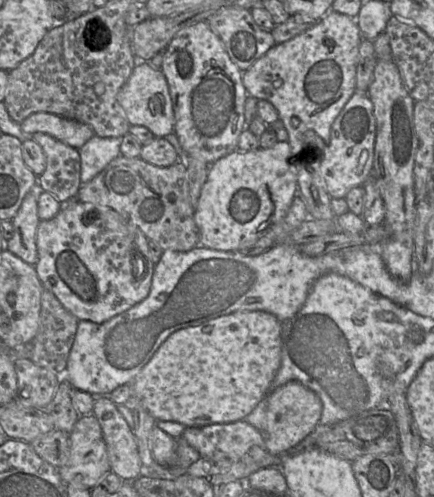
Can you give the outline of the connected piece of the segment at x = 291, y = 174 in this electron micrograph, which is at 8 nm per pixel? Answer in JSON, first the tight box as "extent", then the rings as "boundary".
{"extent":[194,141,298,251],"boundary":[[[277,141],[267,149],[235,150],[213,162],[194,210],[199,231],[198,246],[238,251],[255,243],[279,222],[298,195],[297,179],[289,157],[289,143]]]}

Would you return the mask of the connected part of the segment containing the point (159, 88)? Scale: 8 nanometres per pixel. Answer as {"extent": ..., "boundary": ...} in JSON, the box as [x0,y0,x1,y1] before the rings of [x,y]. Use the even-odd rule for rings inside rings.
{"extent":[117,62,174,138],"boundary":[[[137,62],[130,77],[119,90],[117,101],[123,108],[130,125],[144,126],[157,138],[164,138],[166,135],[174,132],[174,111],[167,80],[161,70],[152,68],[148,62]]]}

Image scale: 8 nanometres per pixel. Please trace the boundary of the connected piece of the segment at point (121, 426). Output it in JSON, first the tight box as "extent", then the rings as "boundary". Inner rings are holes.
{"extent":[93,396,143,481],"boundary":[[[100,396],[94,403],[93,414],[101,426],[111,471],[123,481],[133,481],[143,475],[134,433],[117,405],[109,397]]]}

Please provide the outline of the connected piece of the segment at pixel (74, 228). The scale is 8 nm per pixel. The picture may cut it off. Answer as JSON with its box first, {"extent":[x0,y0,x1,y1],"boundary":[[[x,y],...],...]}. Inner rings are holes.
{"extent":[35,200,154,323],"boundary":[[[72,200],[52,219],[39,222],[36,234],[38,262],[35,271],[44,289],[50,291],[63,307],[78,320],[103,323],[144,300],[151,288],[154,271],[149,259],[148,239],[126,217],[110,207],[100,204],[83,208],[83,202]],[[89,212],[95,212],[94,217]]]}

